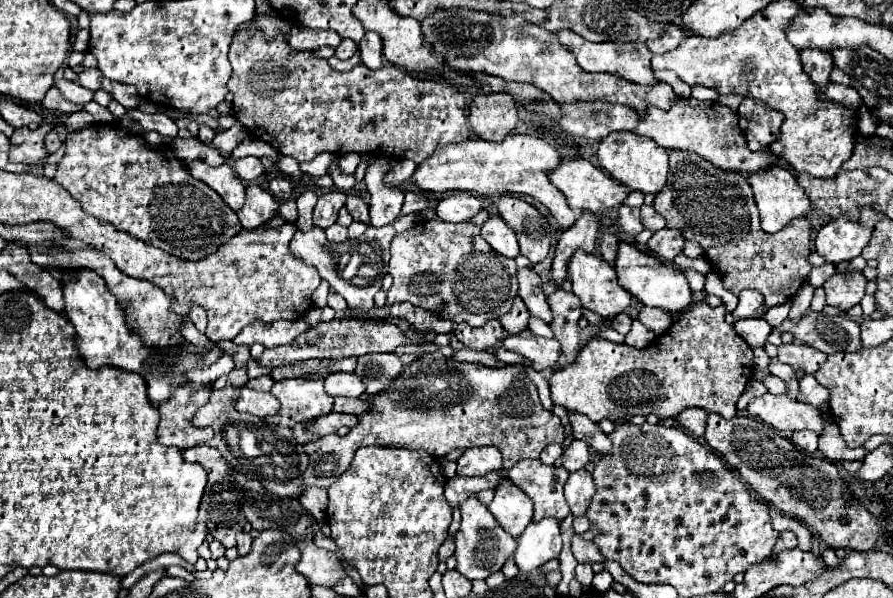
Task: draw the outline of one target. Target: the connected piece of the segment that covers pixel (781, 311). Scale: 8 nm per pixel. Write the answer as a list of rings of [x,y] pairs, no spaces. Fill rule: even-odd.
[[[777,305],[777,307],[769,309],[769,311],[767,311],[767,315],[765,315],[767,323],[769,323],[771,327],[781,325],[781,323],[787,319],[787,315],[789,315],[789,307],[791,307],[791,305]]]

